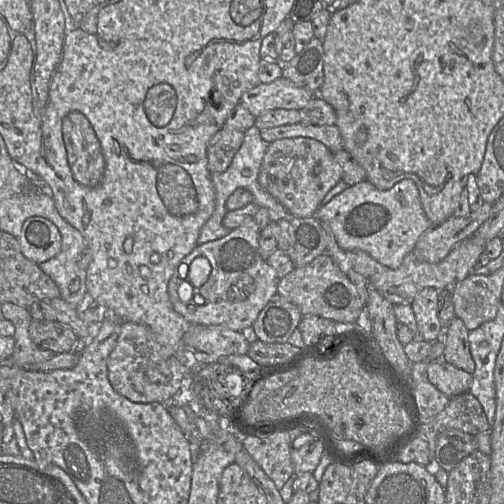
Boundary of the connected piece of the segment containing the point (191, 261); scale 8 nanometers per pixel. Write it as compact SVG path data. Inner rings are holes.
M253 217L224 237L197 245L174 268L168 294L174 310L191 325L221 325L248 332L260 311L277 293L280 280L259 253L260 229Z

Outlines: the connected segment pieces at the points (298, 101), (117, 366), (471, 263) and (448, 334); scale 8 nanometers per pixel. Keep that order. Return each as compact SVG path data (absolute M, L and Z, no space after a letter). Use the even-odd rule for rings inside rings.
M280 77L269 83L259 83L244 92L240 103L254 116L258 117L273 109L300 110L316 96L310 90L295 85L289 79Z
M120 322L119 336L107 360L108 381L115 392L135 403L169 402L187 372L192 371L169 355L147 326Z
M320 221L326 240L326 252L331 256L339 269L347 274L349 270L354 270L362 274L382 296L393 305L411 304L416 294L425 287L433 287L437 290L451 289L454 284L465 279L475 268L478 257L486 246L486 241L479 236L469 236L457 243L449 254L440 262L430 263L419 261L411 252L407 254L402 264L397 269L391 269L382 265L368 253L362 250L342 249L334 236L328 223Z
M457 316L445 329L445 349L443 359L455 367L473 374L475 362L470 353L469 330Z

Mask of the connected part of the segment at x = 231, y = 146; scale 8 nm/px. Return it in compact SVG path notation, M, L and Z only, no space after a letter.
M222 126L210 139L207 146L208 170L211 174L227 170L240 148L245 132Z

